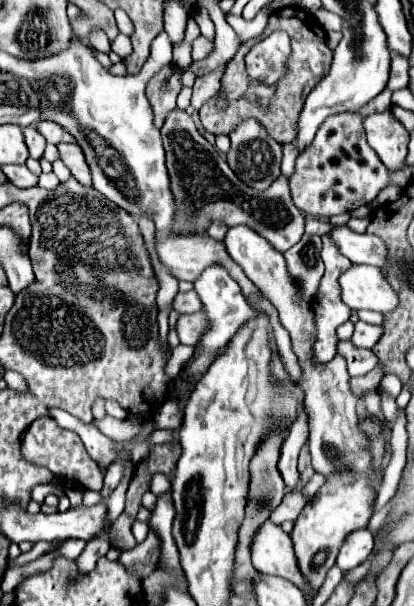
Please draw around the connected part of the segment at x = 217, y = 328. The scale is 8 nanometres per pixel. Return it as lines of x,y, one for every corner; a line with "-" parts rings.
215,265
215,267
205,269
205,271
201,273
201,277
195,281
195,291
197,291
197,295
199,295
201,301
203,301
203,311
207,313
207,319
211,321
211,327
209,327
209,331
203,335
203,339
199,341
199,347
201,347
199,357
187,367
187,373
189,373
189,375
201,375
201,373
205,373
205,371
209,369
209,365
213,363
215,353
231,341
231,337
237,333
237,329
239,329
243,323
247,323
249,319
253,319
253,317
257,315
257,313
253,311
253,307
249,307
247,301
243,299
239,283
237,283
223,267
217,267
217,265

